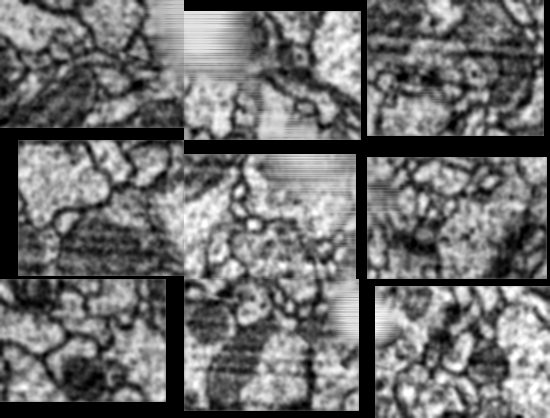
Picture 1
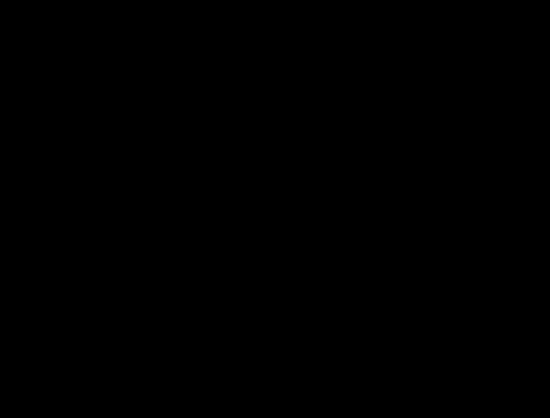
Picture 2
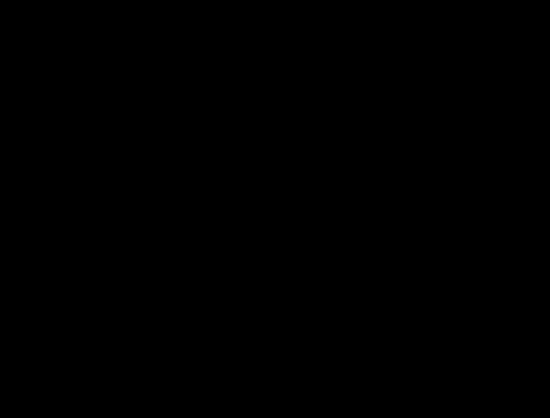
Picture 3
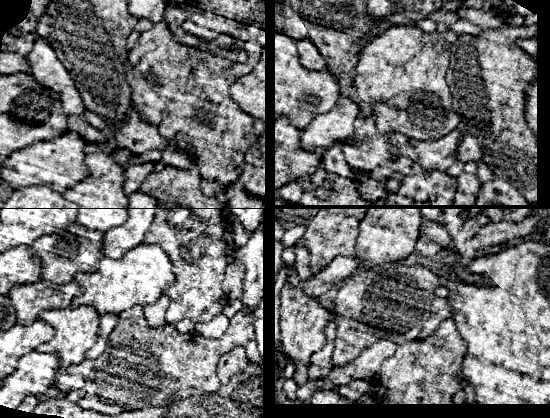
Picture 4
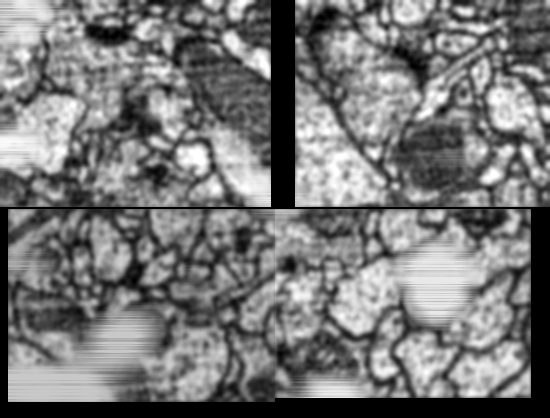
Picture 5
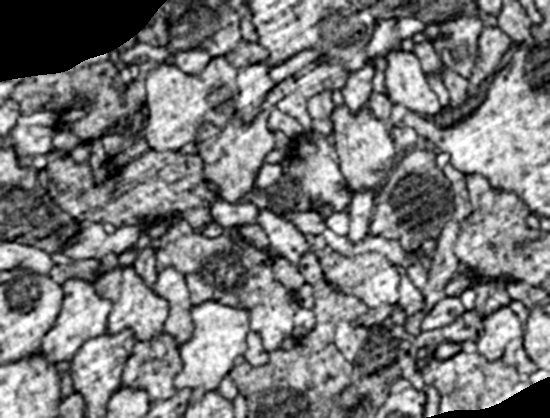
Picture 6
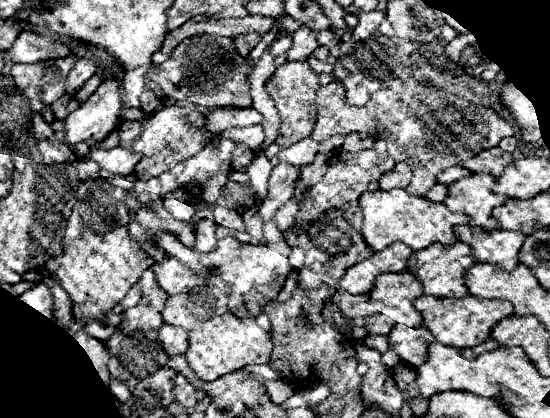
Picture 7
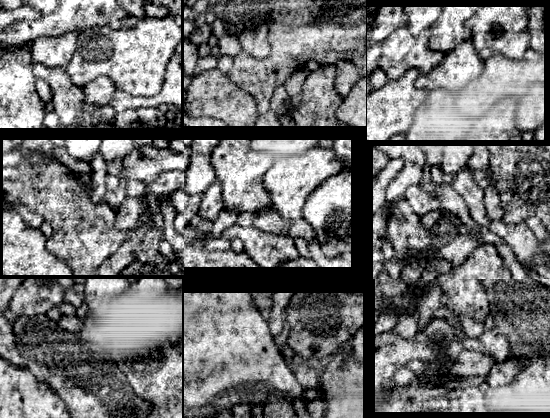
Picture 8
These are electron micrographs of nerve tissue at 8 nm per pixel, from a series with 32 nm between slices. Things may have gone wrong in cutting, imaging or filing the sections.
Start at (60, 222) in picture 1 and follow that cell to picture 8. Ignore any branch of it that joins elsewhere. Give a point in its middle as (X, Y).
(98, 93)

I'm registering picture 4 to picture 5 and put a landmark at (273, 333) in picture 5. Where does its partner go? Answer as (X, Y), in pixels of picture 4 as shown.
(330, 91)

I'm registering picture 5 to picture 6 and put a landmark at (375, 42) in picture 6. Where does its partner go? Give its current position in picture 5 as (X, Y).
(124, 306)

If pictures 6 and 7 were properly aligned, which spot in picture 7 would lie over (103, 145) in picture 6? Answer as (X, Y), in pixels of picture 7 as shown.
(285, 400)

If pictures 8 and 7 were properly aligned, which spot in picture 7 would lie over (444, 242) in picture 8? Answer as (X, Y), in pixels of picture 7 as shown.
(224, 204)

